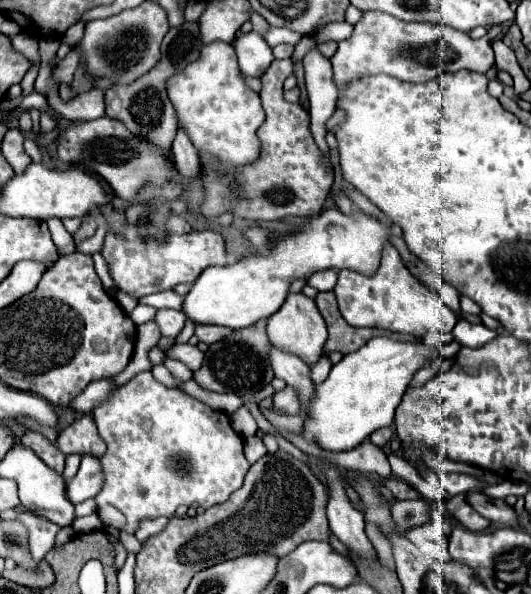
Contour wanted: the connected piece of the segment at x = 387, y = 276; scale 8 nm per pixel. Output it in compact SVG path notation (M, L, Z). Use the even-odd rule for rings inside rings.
M387 244L383 250L383 260L379 266L379 272L371 278L359 276L359 272L339 272L339 280L335 286L337 306L341 316L351 324L359 328L383 328L391 332L403 332L417 338L423 338L427 334L437 332L451 332L457 324L459 316L449 310L443 300L425 284L421 284L401 262L399 252L393 248L393 244Z

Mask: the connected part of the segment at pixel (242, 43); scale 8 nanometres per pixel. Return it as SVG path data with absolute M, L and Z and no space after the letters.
M255 30L249 34L241 34L235 42L235 52L239 58L239 68L241 72L245 72L247 76L261 76L273 58L271 46L265 42L265 38L261 34L257 34Z

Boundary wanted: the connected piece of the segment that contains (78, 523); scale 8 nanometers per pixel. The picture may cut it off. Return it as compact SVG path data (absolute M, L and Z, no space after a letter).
M97 512L89 514L89 516L83 516L83 518L77 518L73 522L73 530L79 534L79 532L91 532L91 530L101 530L101 520Z

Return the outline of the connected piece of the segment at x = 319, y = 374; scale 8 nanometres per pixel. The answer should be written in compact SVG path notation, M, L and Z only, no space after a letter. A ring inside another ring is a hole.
M323 356L313 368L311 368L311 376L313 376L313 382L315 384L321 384L325 378L327 378L327 374L329 374L329 370L331 370L331 360L327 358L327 356Z

